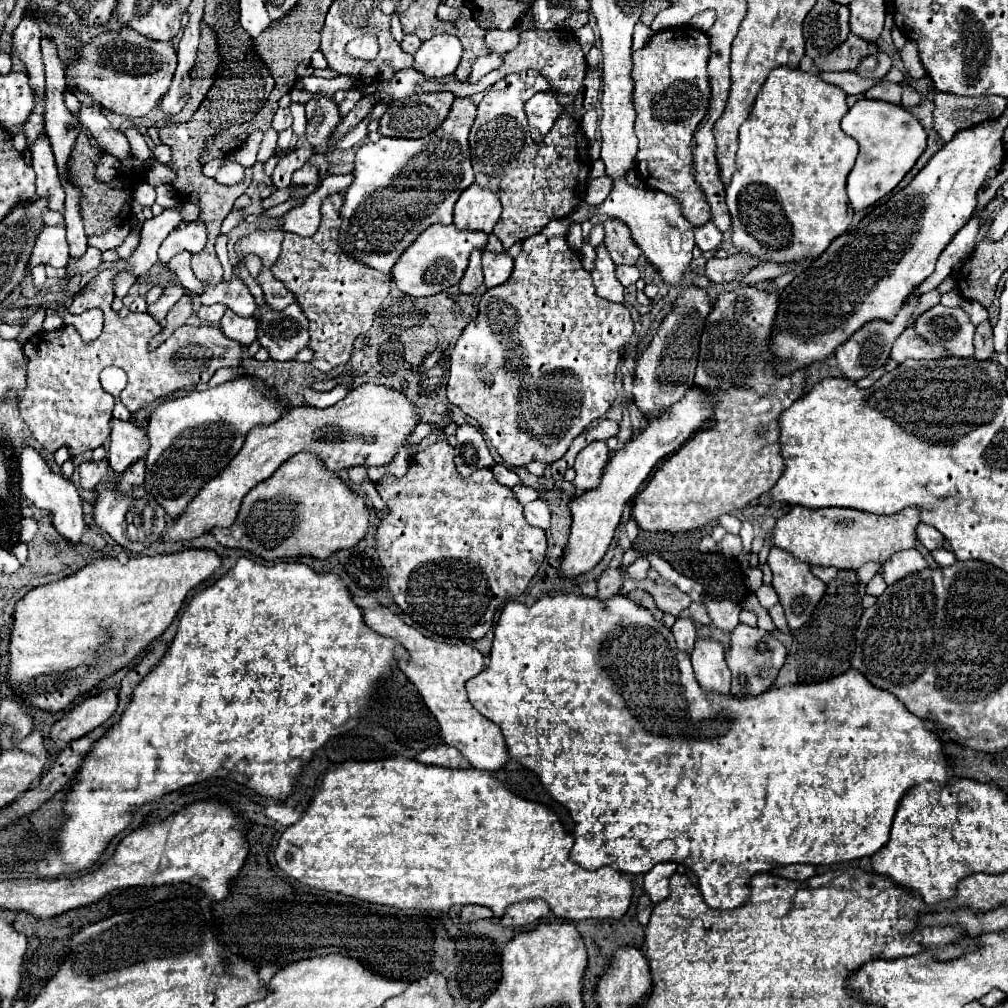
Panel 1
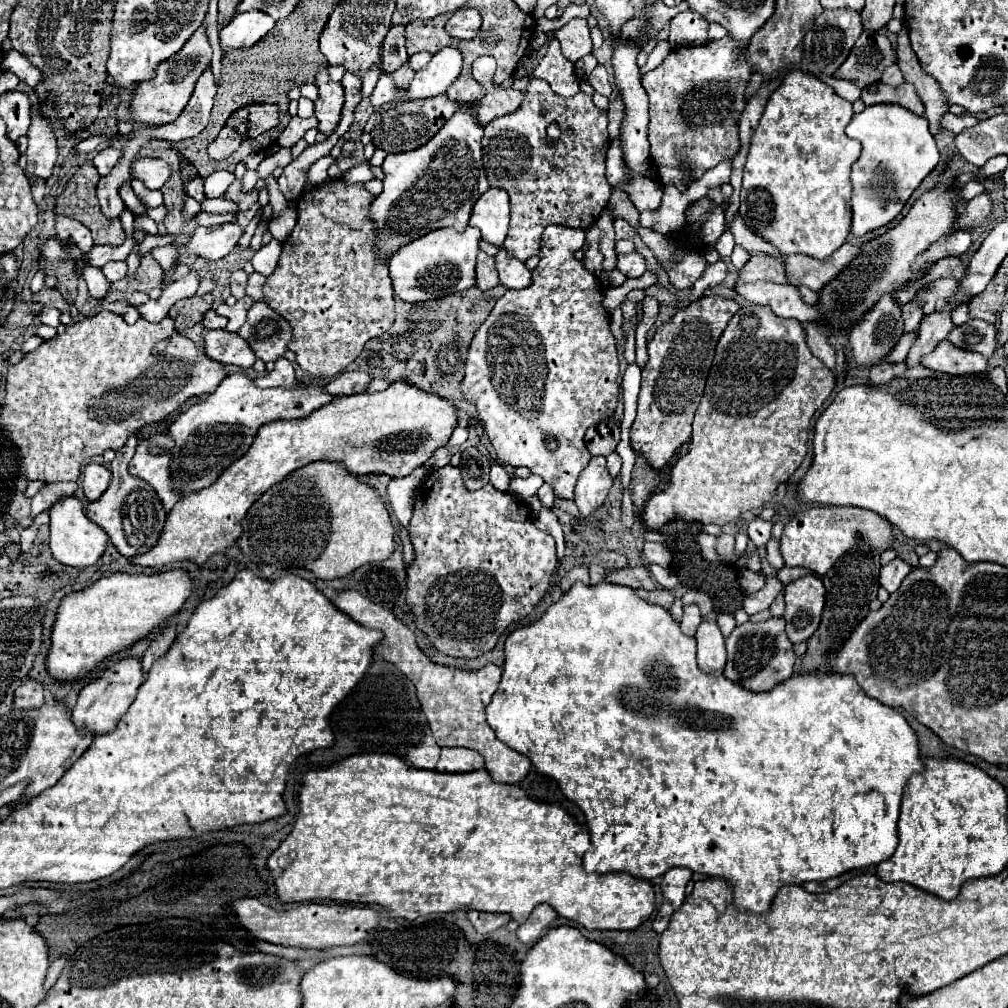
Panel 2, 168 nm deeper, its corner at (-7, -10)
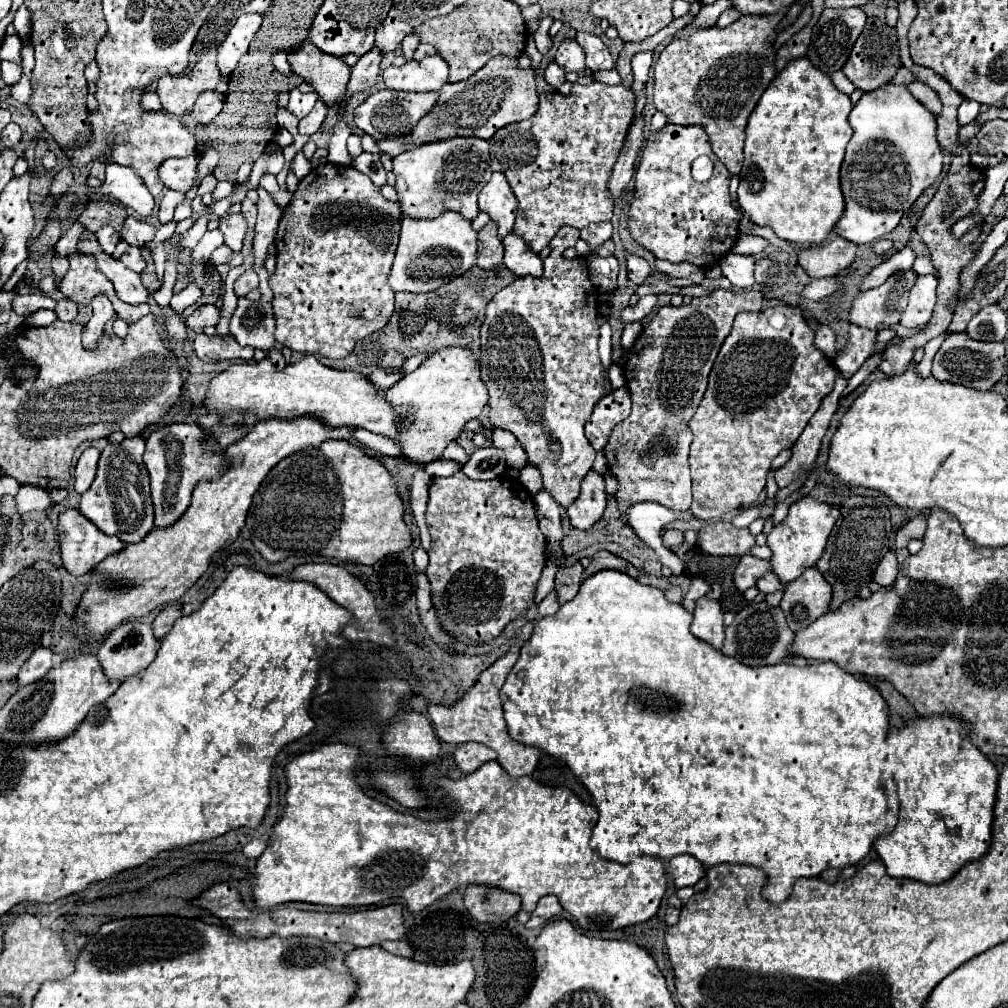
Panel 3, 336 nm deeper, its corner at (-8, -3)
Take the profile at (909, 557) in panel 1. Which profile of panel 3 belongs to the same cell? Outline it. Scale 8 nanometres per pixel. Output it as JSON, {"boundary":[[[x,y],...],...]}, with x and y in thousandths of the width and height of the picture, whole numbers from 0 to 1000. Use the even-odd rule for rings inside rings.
{"boundary":[[[882,546],[876,556],[872,558],[870,565],[868,565],[868,571],[866,575],[874,581],[884,581],[888,575],[890,575],[890,569],[892,569],[892,560],[890,560],[890,552],[886,546]]]}

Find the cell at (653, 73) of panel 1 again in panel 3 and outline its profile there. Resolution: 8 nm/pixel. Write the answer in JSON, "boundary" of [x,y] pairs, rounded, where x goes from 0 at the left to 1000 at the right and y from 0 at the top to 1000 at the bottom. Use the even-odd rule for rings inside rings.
{"boundary":[[[781,8],[767,16],[735,16],[721,28],[701,28],[701,32],[691,32],[680,40],[670,38],[654,56],[650,63],[650,89],[648,101],[650,107],[656,109],[666,123],[691,123],[697,125],[705,139],[705,147],[719,163],[719,153],[725,151],[725,173],[735,171],[737,163],[737,141],[739,141],[739,125],[741,117],[753,101],[755,93],[769,77],[769,28],[775,18],[781,14]]]}

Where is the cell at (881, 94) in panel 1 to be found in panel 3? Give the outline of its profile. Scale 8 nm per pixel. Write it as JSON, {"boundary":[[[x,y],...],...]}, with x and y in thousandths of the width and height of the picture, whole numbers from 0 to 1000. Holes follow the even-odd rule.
{"boundary":[[[904,81],[904,83],[900,83],[900,87],[902,87],[902,91],[920,107],[920,109],[924,109],[926,113],[932,113],[934,111],[934,99],[932,99],[932,95],[922,87],[922,85],[918,85],[916,81]]]}

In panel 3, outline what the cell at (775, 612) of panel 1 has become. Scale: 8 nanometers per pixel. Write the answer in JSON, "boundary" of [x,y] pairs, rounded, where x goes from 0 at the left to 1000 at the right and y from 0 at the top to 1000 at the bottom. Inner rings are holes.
{"boundary":[[[763,567],[763,571],[757,571],[757,575],[753,575],[751,583],[753,583],[757,589],[765,589],[765,587],[775,585],[775,583],[777,583],[777,579],[775,579],[775,575],[773,575],[773,571],[771,571],[771,569]]]}

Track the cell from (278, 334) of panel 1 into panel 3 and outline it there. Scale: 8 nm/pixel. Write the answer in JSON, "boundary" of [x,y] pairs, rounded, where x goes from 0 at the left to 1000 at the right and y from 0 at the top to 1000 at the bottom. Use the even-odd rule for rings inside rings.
{"boundary":[[[239,294],[227,319],[227,327],[239,343],[257,345],[261,349],[273,345],[273,312],[267,308],[267,300],[247,300]]]}

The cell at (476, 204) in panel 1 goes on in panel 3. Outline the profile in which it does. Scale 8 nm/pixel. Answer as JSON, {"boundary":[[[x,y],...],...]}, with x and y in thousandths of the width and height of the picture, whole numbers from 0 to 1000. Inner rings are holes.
{"boundary":[[[489,171],[483,185],[477,188],[475,208],[485,212],[487,218],[493,222],[495,236],[503,234],[509,228],[509,220],[513,212],[513,198],[507,190],[503,177],[497,171]]]}

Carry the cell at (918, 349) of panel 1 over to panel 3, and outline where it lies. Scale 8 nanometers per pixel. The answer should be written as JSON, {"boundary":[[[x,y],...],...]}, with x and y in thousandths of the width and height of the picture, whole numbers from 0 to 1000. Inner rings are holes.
{"boundary":[[[947,329],[936,339],[926,355],[926,371],[932,377],[943,377],[949,381],[959,381],[965,385],[985,385],[995,373],[995,351],[997,343],[993,339],[969,339],[959,331]]]}

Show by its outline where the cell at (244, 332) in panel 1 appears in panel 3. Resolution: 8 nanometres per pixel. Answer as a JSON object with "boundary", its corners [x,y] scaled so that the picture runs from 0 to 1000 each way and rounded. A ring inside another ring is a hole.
{"boundary":[[[199,329],[193,333],[191,345],[193,345],[193,351],[199,353],[203,359],[229,357],[229,355],[251,355],[251,347],[247,343],[237,343],[229,331],[209,335]]]}

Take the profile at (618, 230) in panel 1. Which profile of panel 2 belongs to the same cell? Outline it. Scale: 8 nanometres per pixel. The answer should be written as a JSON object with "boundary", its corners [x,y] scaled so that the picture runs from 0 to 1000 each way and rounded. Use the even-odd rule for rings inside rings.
{"boundary":[[[621,251],[621,253],[613,255],[613,267],[621,275],[635,275],[641,269],[641,261],[635,251]]]}

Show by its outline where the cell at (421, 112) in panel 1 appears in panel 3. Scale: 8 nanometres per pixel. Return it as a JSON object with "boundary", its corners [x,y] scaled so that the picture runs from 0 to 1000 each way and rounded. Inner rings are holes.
{"boundary":[[[376,89],[368,93],[358,105],[352,107],[352,125],[358,127],[360,131],[372,135],[398,135],[408,131],[416,119],[430,109],[434,103],[436,93],[434,91],[424,91],[424,93],[404,93],[404,91],[392,91],[392,89]]]}

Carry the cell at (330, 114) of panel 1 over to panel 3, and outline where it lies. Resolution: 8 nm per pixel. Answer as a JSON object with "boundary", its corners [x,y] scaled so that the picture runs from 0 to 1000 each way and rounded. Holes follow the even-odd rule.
{"boundary":[[[303,42],[297,50],[287,54],[287,63],[295,75],[313,87],[316,99],[320,99],[326,107],[340,97],[346,67],[338,58],[322,54],[313,44]]]}

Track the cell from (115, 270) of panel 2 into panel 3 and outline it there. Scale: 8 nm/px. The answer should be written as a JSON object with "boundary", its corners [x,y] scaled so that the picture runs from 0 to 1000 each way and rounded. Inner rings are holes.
{"boundary":[[[128,244],[126,250],[124,250],[118,258],[120,258],[126,266],[130,266],[130,268],[134,268],[134,270],[140,270],[140,268],[144,266],[144,258],[142,258],[140,248],[138,248],[136,244]]]}

